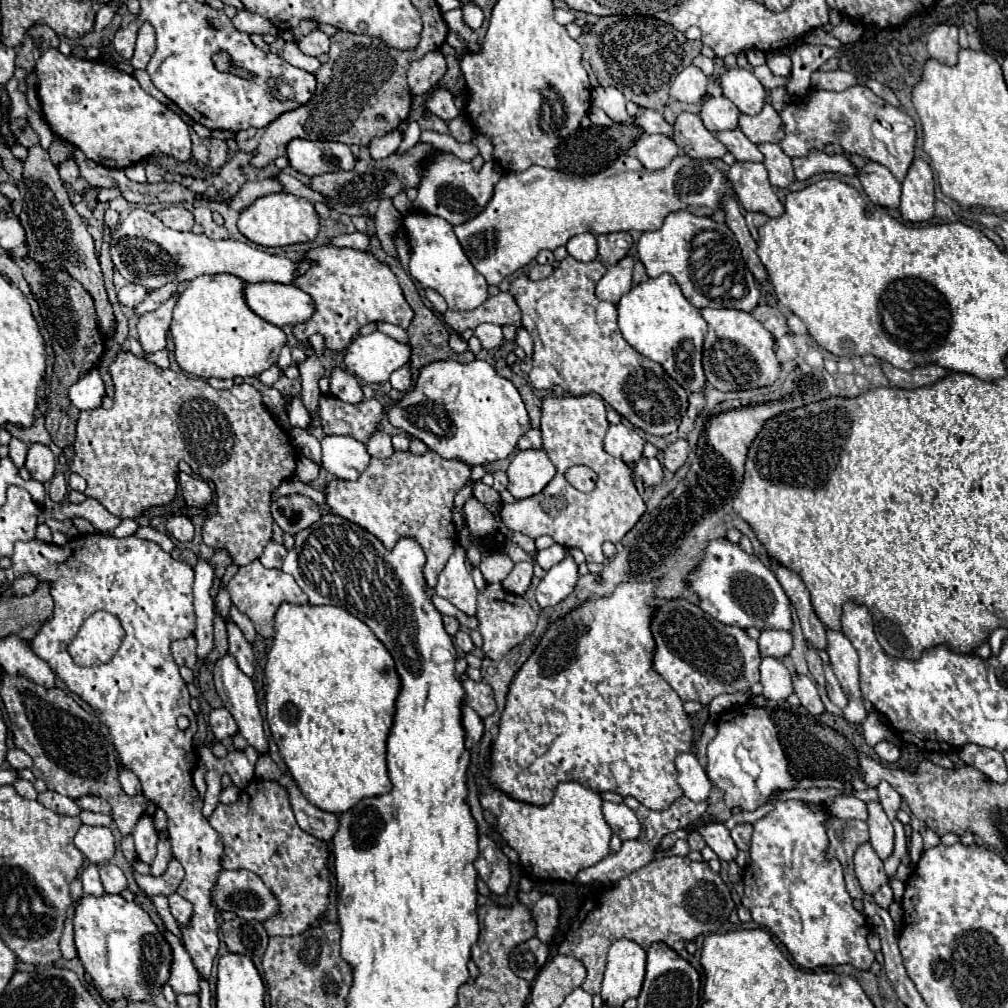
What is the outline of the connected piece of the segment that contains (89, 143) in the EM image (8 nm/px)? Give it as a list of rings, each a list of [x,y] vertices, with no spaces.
[[[50,48],[38,60],[34,72],[40,78],[38,96],[42,102],[44,118],[50,124],[52,132],[56,132],[64,140],[80,148],[84,156],[94,160],[96,164],[110,166],[110,168],[128,168],[152,154],[170,154],[176,160],[182,160],[182,162],[188,160],[188,150],[190,150],[188,126],[182,122],[178,114],[174,114],[162,102],[158,102],[148,92],[144,92],[134,76],[96,60],[64,56],[58,48]]]

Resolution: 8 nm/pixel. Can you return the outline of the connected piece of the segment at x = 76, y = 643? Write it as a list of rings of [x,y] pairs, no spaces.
[[[94,612],[68,644],[68,652],[79,666],[104,664],[118,650],[122,636],[124,632],[116,616],[110,612]]]

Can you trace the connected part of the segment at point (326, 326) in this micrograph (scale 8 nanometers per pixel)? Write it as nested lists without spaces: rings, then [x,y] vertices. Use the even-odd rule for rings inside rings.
[[[316,246],[304,254],[304,260],[310,262],[310,268],[294,278],[294,286],[304,290],[314,300],[314,314],[308,322],[294,324],[294,338],[310,346],[310,336],[320,334],[328,350],[342,352],[358,330],[368,322],[390,322],[400,328],[408,328],[414,310],[404,298],[404,292],[394,276],[394,272],[378,262],[370,252],[354,248],[334,248],[334,246]]]

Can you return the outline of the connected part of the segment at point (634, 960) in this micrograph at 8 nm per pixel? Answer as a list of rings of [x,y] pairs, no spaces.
[[[616,940],[610,946],[602,982],[602,1000],[608,1006],[622,1006],[628,998],[638,998],[646,974],[646,952],[632,940]]]

